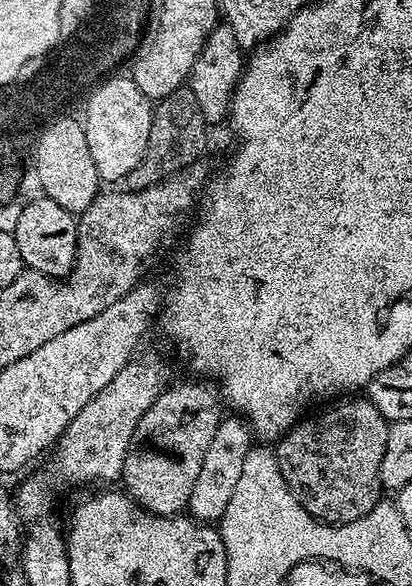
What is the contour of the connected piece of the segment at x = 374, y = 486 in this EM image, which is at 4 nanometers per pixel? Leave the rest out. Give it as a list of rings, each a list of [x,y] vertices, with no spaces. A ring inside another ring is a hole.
[[[357,397],[334,402],[329,405],[334,407],[322,415],[302,418],[275,443],[283,480],[303,509],[322,523],[336,525],[361,519],[383,499],[379,465],[387,453],[390,422],[367,397],[353,398]]]

